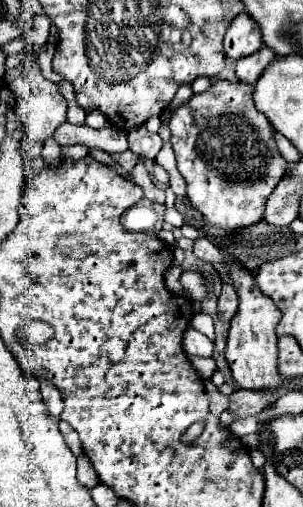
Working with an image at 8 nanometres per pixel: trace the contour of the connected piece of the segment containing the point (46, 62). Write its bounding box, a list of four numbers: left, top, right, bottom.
[38,52,64,85]

